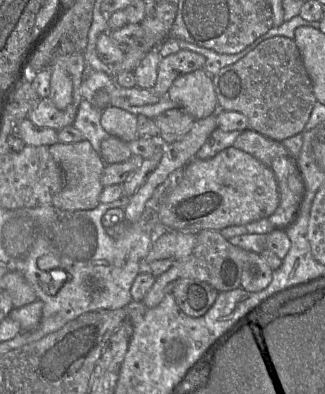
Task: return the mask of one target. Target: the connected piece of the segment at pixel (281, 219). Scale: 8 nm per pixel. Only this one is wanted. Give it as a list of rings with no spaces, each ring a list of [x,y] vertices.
[[[279,171],[276,179],[279,186],[280,202],[275,212],[267,218],[220,230],[219,232],[224,238],[229,240],[241,235],[267,235],[294,221],[304,195],[303,179],[298,179],[295,174],[289,173],[288,181],[286,181],[282,171]]]

